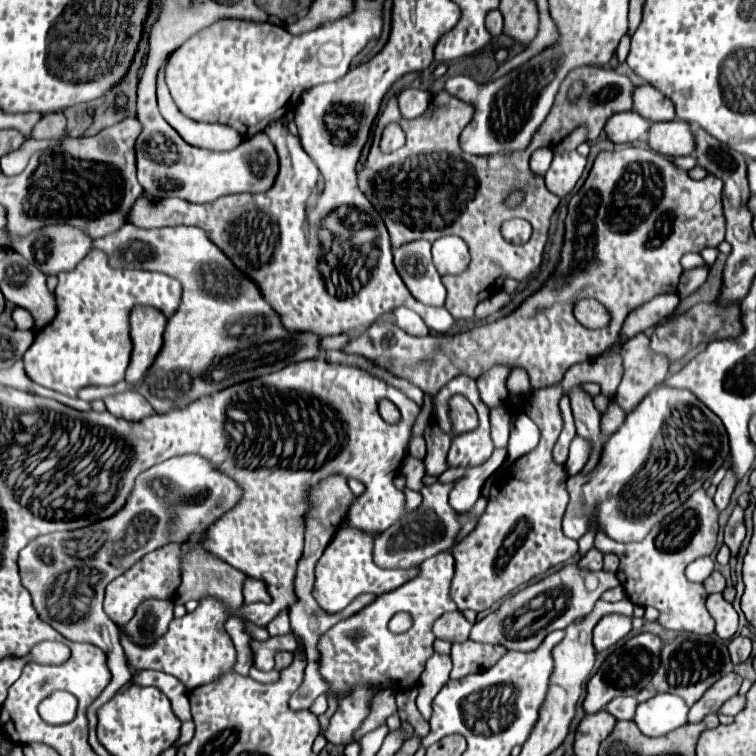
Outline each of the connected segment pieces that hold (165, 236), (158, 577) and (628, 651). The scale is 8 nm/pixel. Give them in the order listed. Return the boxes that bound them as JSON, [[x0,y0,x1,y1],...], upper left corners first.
[[79,224,423,414],[103,546,181,624],[583,632,663,714]]

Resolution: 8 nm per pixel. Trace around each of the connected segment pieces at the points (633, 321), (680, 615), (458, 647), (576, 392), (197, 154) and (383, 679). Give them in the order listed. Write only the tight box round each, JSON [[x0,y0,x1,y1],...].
[[615,294,679,350],[595,490,717,634],[451,640,507,678],[569,386,603,474],[137,66,279,204],[319,552,457,744]]

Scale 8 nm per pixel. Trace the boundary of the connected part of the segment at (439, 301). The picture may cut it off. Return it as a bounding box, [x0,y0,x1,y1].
[395,240,445,306]

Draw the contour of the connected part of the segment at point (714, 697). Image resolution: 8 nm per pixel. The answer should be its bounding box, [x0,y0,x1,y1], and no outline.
[689,672,743,722]

